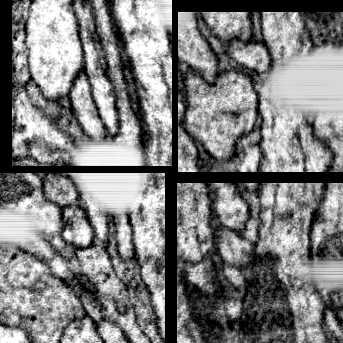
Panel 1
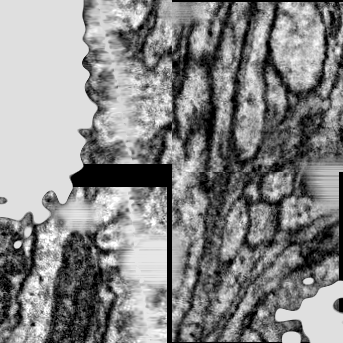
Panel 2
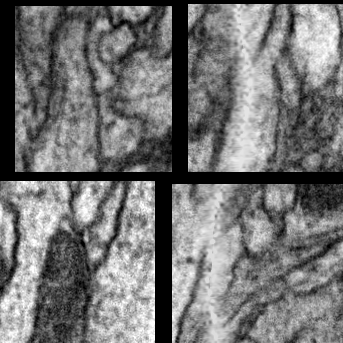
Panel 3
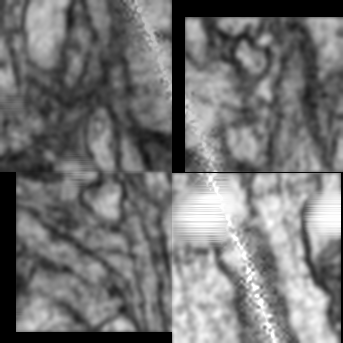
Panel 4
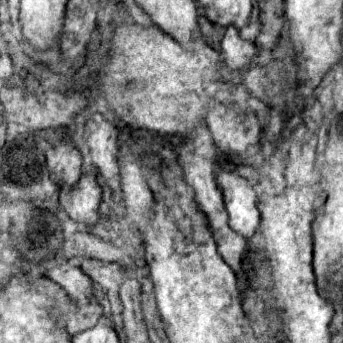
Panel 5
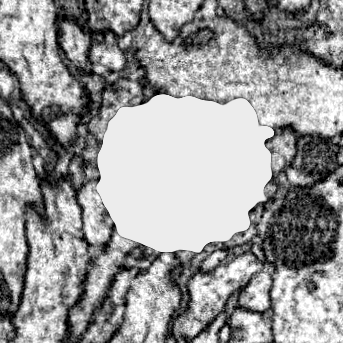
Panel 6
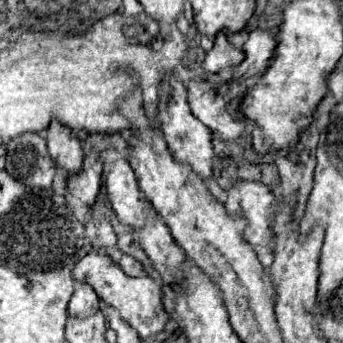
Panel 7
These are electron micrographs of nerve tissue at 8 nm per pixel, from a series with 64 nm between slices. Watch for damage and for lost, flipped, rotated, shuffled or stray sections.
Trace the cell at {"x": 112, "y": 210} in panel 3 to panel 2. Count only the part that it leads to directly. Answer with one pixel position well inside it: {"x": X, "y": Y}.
{"x": 111, "y": 238}

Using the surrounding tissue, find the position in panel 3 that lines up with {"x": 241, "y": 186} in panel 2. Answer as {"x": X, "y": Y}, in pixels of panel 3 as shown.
{"x": 241, "y": 201}

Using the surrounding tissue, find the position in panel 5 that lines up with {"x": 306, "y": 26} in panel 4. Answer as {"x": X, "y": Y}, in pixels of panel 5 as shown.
{"x": 293, "y": 16}

